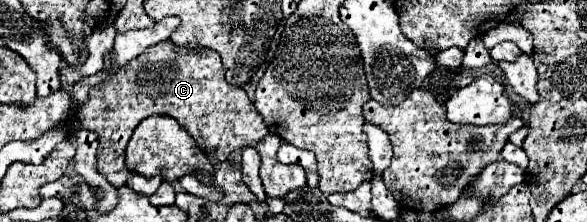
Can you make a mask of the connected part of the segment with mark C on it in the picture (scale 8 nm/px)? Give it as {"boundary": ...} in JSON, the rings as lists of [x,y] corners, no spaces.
{"boundary":[[[170,40],[150,46],[144,54],[128,62],[118,72],[90,90],[90,100],[72,110],[70,118],[78,118],[84,128],[98,134],[98,172],[112,184],[122,186],[128,178],[124,164],[126,144],[140,120],[152,114],[168,114],[190,132],[202,150],[216,150],[218,160],[226,160],[232,150],[260,142],[268,128],[248,94],[224,78],[220,56],[210,48],[178,48]]]}

